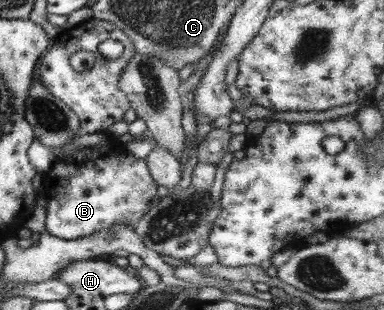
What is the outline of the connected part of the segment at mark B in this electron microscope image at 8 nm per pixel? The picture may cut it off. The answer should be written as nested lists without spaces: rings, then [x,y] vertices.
[[[105,134],[106,138],[99,144],[80,149],[71,148],[75,137],[66,140],[60,146],[64,160],[42,173],[40,193],[47,199],[45,228],[48,234],[78,240],[110,230],[116,224],[135,226],[157,197],[159,185],[152,179],[146,160],[130,156],[119,138]]]

